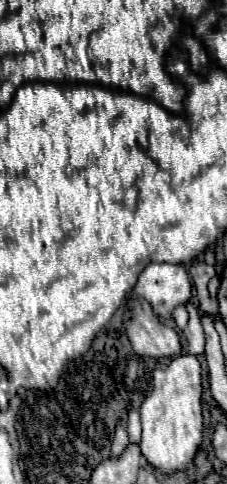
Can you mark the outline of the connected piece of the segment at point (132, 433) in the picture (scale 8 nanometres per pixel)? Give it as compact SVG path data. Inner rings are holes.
M129 410L127 434L129 434L129 442L131 444L139 444L141 442L141 420L139 420L139 412L137 410Z

